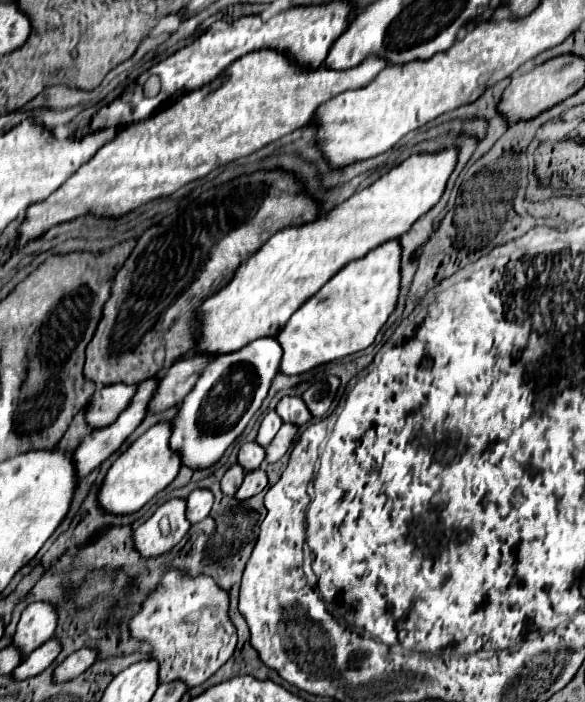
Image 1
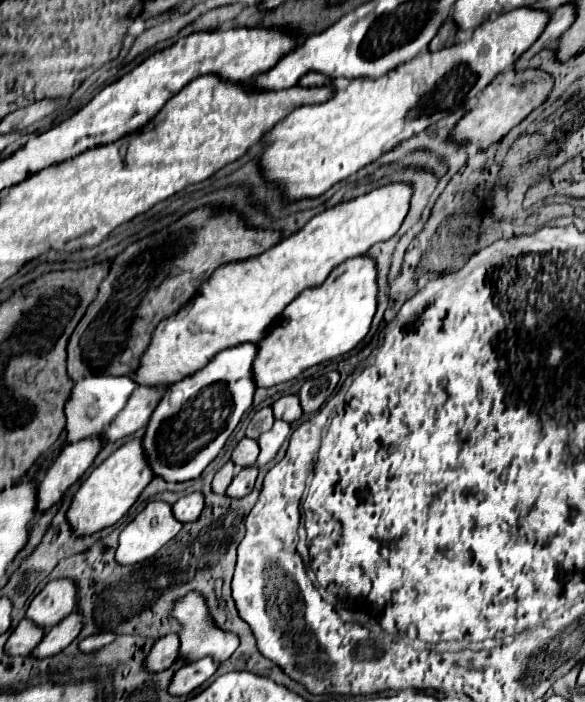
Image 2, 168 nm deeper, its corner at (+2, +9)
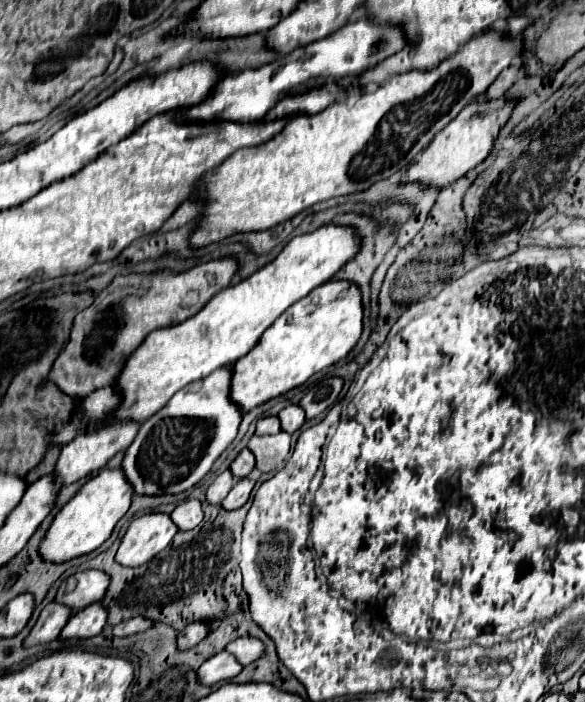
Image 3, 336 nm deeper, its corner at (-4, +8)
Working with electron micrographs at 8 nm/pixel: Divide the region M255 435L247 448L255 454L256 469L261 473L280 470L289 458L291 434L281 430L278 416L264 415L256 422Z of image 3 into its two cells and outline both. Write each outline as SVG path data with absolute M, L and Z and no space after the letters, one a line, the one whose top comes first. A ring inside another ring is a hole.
M264 415L257 420L255 429L257 436L275 435L281 431L280 419L278 419L278 416Z
M281 430L275 435L256 434L249 440L247 448L255 454L256 469L261 473L280 470L289 458L291 434Z

